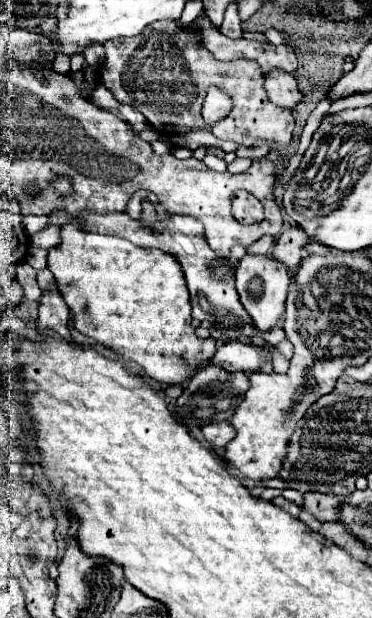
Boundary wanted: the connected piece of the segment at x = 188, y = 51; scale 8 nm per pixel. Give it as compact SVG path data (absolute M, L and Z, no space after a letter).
M157 20L149 24L139 36L117 38L107 42L105 60L97 68L99 82L113 92L121 104L135 106L147 122L165 136L185 134L203 128L201 104L209 86L219 86L233 98L231 114L211 126L209 130L221 140L233 140L243 146L267 142L271 146L289 146L293 140L293 114L291 110L275 106L265 92L265 78L259 64L253 60L221 62L199 44L199 28L179 28L173 20Z

